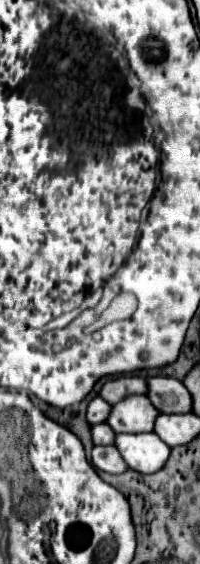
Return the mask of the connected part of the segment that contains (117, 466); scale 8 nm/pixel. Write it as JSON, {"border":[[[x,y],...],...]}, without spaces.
{"border":[[[96,445],[92,449],[92,465],[106,473],[124,473],[128,469],[114,445]]]}

